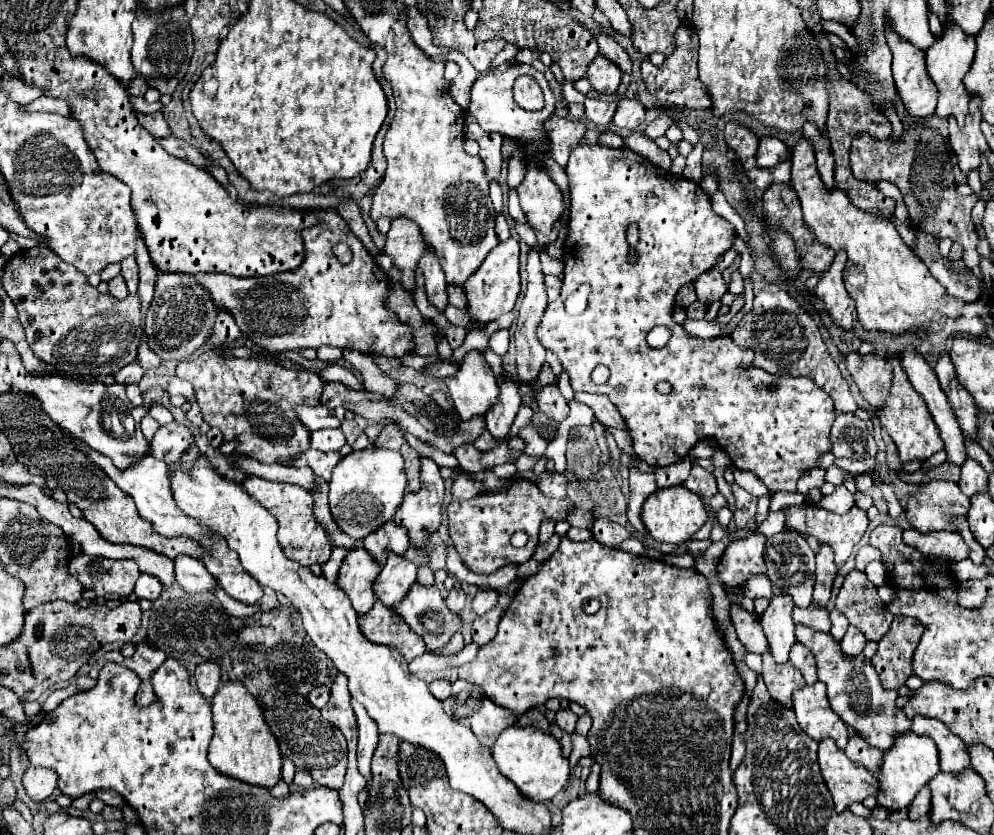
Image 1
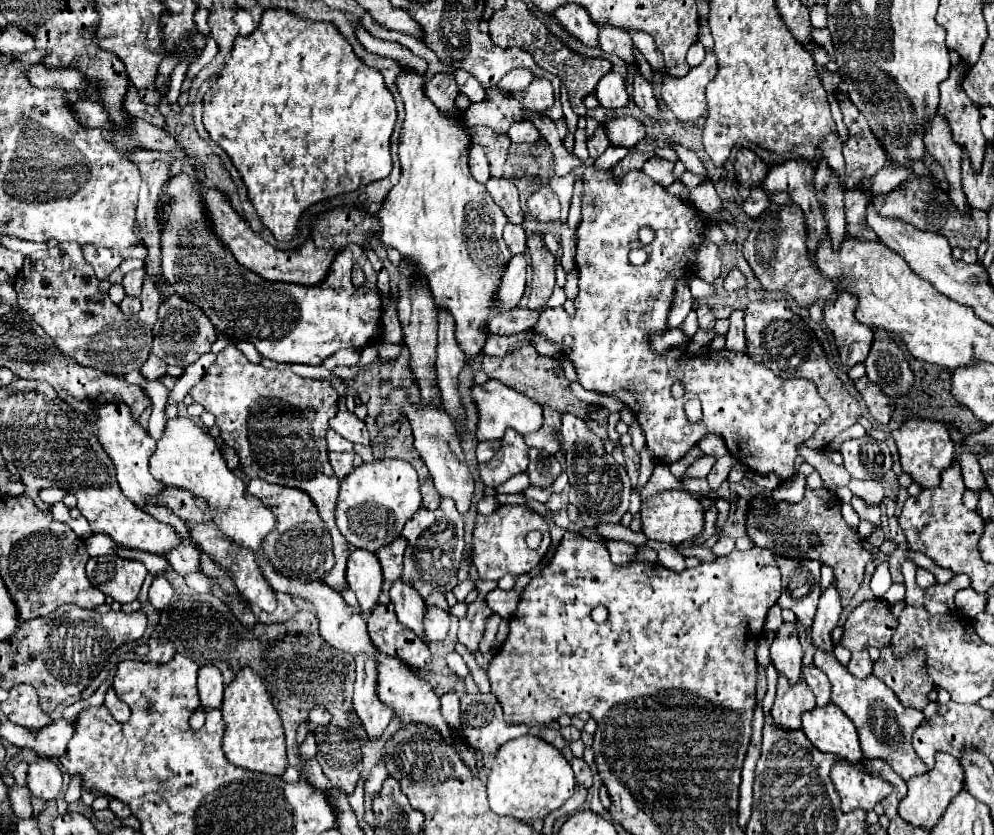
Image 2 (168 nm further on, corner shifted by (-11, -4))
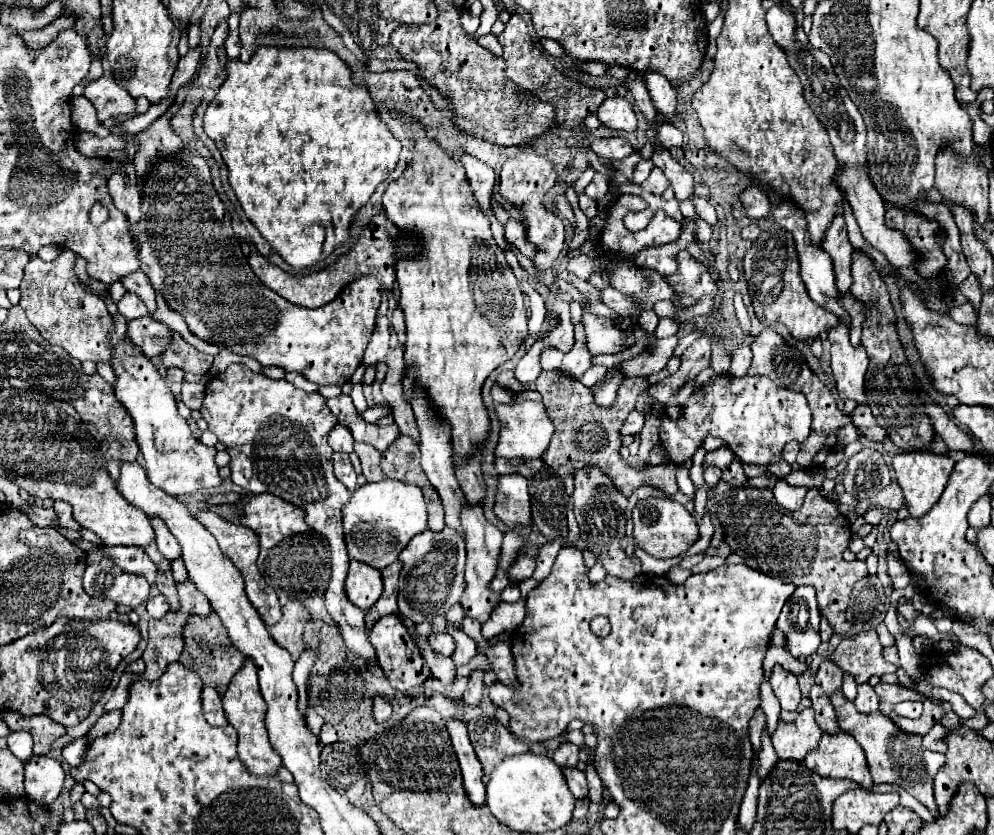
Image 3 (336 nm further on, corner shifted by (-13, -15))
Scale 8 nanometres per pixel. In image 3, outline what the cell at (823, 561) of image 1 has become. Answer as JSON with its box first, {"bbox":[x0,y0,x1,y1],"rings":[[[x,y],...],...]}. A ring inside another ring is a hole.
{"bbox":[816,660,842,696],"rings":[[[822,660],[818,672],[816,672],[816,684],[820,684],[824,688],[824,692],[830,696],[834,690],[838,690],[842,686],[842,670],[830,660]]]}

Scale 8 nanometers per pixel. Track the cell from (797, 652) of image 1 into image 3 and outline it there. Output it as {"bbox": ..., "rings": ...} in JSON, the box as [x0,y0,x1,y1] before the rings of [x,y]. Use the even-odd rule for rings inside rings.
{"bbox":[810,684,840,734],"rings":[[[814,684],[812,690],[810,690],[810,698],[812,698],[812,706],[816,710],[816,722],[818,726],[822,728],[822,732],[830,732],[830,734],[836,734],[840,728],[838,728],[838,720],[836,720],[836,712],[830,704],[830,698],[824,696],[824,690]]]}

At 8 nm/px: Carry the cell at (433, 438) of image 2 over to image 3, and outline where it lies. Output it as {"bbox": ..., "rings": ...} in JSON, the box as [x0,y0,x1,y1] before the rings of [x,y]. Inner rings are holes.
{"bbox":[460,500,502,622],"rings":[[[464,500],[462,510],[460,510],[460,520],[462,520],[466,552],[468,552],[468,558],[466,558],[466,590],[460,598],[460,604],[462,604],[462,608],[468,616],[476,618],[478,622],[486,622],[492,608],[500,602],[500,596],[494,594],[492,590],[488,590],[488,584],[496,574],[500,546],[502,546],[502,532],[494,524],[486,522],[486,518],[482,514],[482,504],[470,504],[470,502]]]}

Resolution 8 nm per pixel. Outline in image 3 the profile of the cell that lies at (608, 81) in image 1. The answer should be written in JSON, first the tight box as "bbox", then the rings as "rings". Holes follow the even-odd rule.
{"bbox":[596,96,636,132],"rings":[[[620,96],[606,98],[600,104],[596,116],[608,128],[626,130],[626,132],[636,130],[636,114],[632,110],[632,104],[628,100],[624,100],[624,98],[620,98]]]}

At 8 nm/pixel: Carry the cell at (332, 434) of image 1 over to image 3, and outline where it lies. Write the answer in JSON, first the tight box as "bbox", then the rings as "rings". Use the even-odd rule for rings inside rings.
{"bbox":[328,426,354,454],"rings":[[[336,426],[330,436],[328,436],[328,444],[332,446],[334,452],[346,452],[350,454],[352,452],[352,446],[354,446],[354,440],[352,440],[352,434],[348,432],[348,428],[344,426]]]}

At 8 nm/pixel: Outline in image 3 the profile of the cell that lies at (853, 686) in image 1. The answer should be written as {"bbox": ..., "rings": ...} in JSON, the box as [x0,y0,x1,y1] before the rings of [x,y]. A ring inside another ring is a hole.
{"bbox":[832,690,944,816],"rings":[[[836,690],[832,696],[832,706],[836,710],[838,724],[844,732],[852,734],[856,742],[862,746],[866,754],[866,762],[872,774],[872,780],[876,784],[898,784],[902,786],[908,794],[912,794],[916,800],[920,800],[924,806],[930,808],[930,812],[936,816],[938,814],[938,804],[934,800],[932,792],[932,780],[938,768],[944,764],[944,756],[934,754],[934,760],[924,760],[926,748],[922,746],[922,736],[920,734],[908,734],[902,728],[898,728],[888,716],[884,716],[880,710],[862,714],[856,710],[856,706],[842,694],[842,690]]]}

